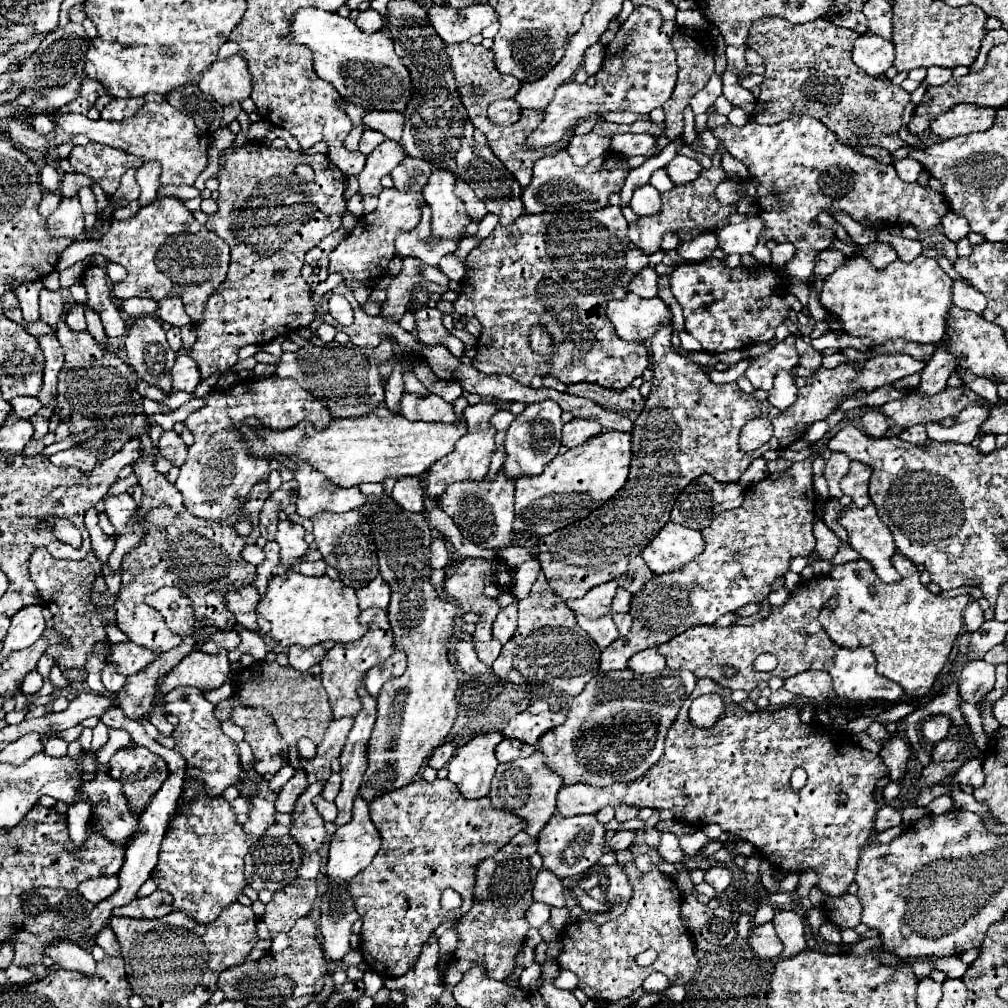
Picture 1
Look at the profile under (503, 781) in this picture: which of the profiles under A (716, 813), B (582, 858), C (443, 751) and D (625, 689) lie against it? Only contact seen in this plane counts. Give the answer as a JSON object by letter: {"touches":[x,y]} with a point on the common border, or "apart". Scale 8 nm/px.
{"A":{"touches":[556,799]},"B":{"touches":[545,825]},"C":"apart","D":{"touches":[548,767]}}

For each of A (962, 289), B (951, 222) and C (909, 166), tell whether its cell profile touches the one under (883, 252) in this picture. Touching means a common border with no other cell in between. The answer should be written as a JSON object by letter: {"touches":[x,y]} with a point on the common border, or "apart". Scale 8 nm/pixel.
{"A":"apart","B":"apart","C":"apart"}

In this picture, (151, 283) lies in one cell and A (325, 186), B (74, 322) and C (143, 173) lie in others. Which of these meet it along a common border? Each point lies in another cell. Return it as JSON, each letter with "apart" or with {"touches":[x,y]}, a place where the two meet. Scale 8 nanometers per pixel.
{"A":{"touches":[227,270]},"B":"apart","C":{"touches":[150,203]}}

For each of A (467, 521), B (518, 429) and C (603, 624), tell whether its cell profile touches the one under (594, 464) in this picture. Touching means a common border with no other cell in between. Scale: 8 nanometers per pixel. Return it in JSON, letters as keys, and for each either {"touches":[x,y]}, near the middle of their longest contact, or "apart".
{"A":{"touches":[514,511]},"B":{"touches":[538,473]},"C":"apart"}

